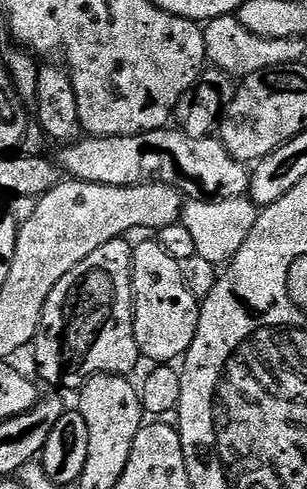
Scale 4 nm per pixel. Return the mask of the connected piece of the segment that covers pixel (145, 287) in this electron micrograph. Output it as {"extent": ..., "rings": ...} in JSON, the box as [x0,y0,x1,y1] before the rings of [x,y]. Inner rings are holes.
{"extent":[130,240,200,363],"rings":[[[157,240],[142,241],[133,246],[134,262],[130,278],[134,288],[134,342],[138,344],[139,354],[146,357],[150,363],[174,363],[190,350],[192,339],[196,335],[198,326],[198,310],[200,302],[184,287],[184,279],[180,279],[179,261],[172,259],[164,247],[160,247]]]}

